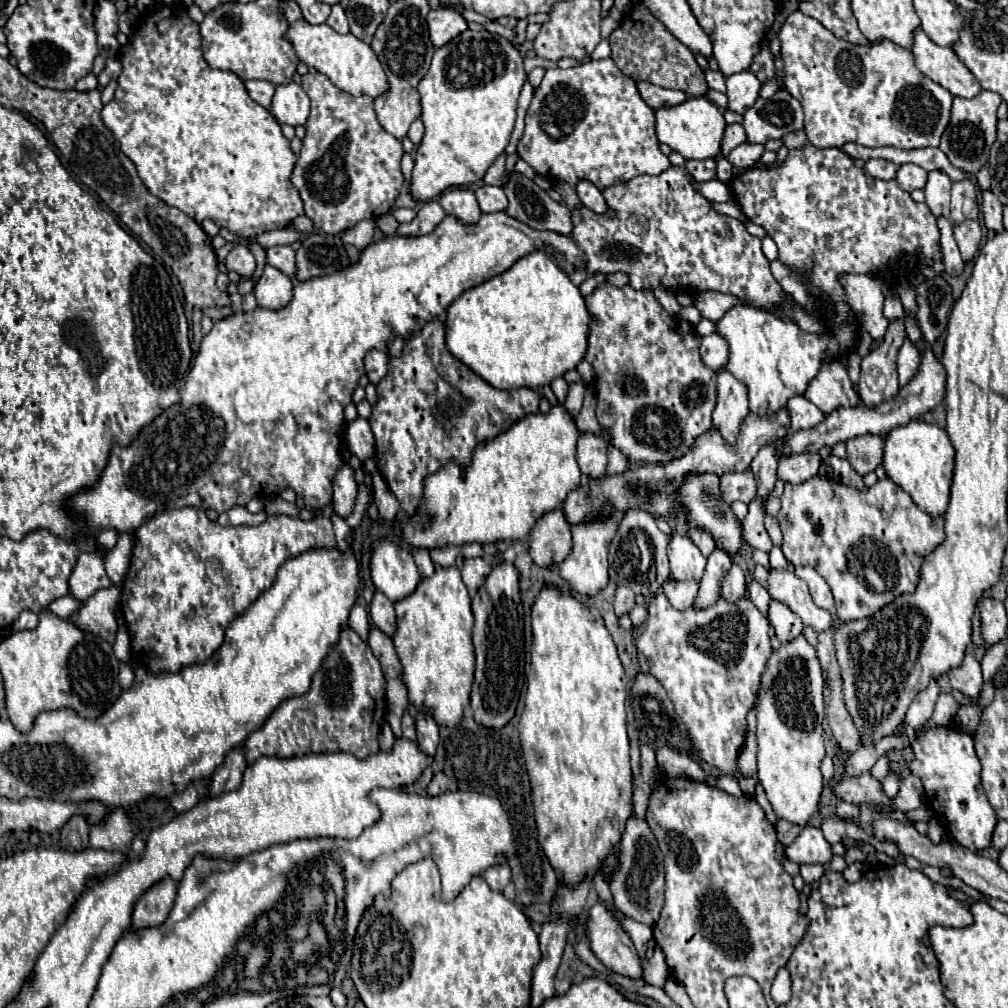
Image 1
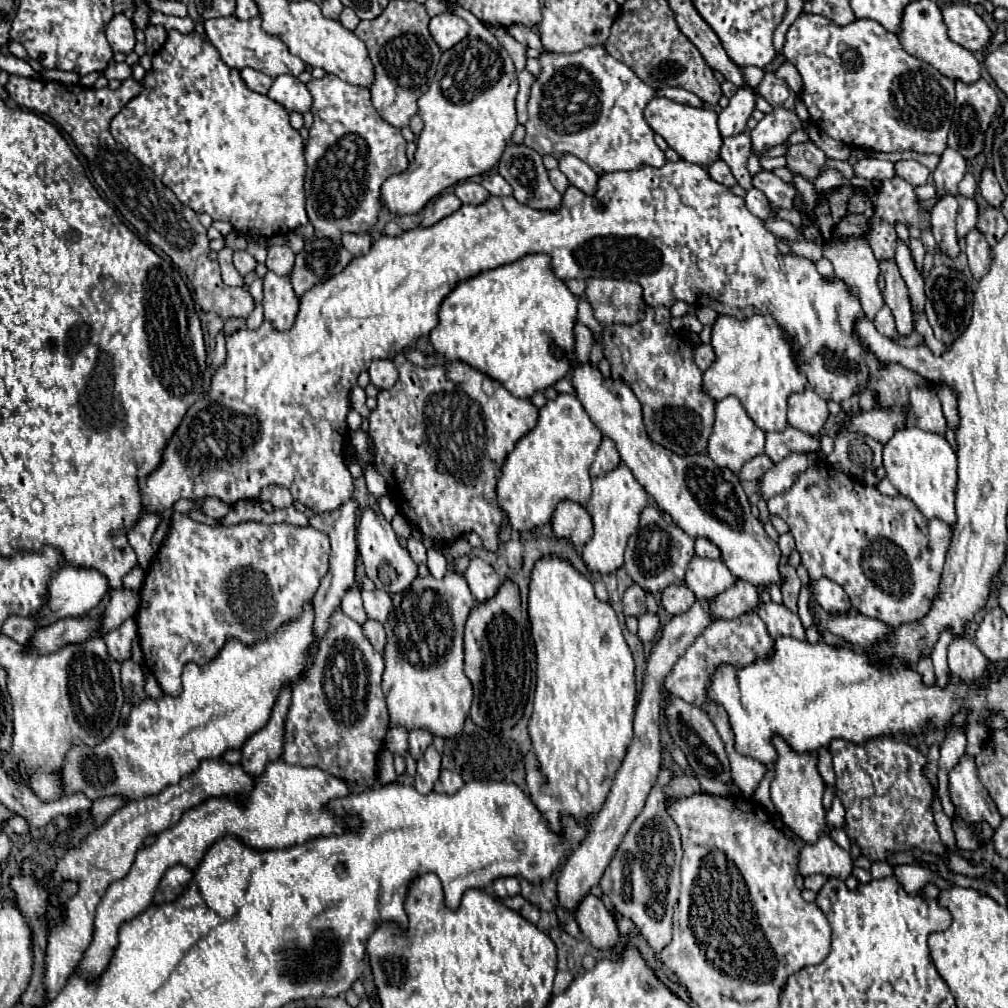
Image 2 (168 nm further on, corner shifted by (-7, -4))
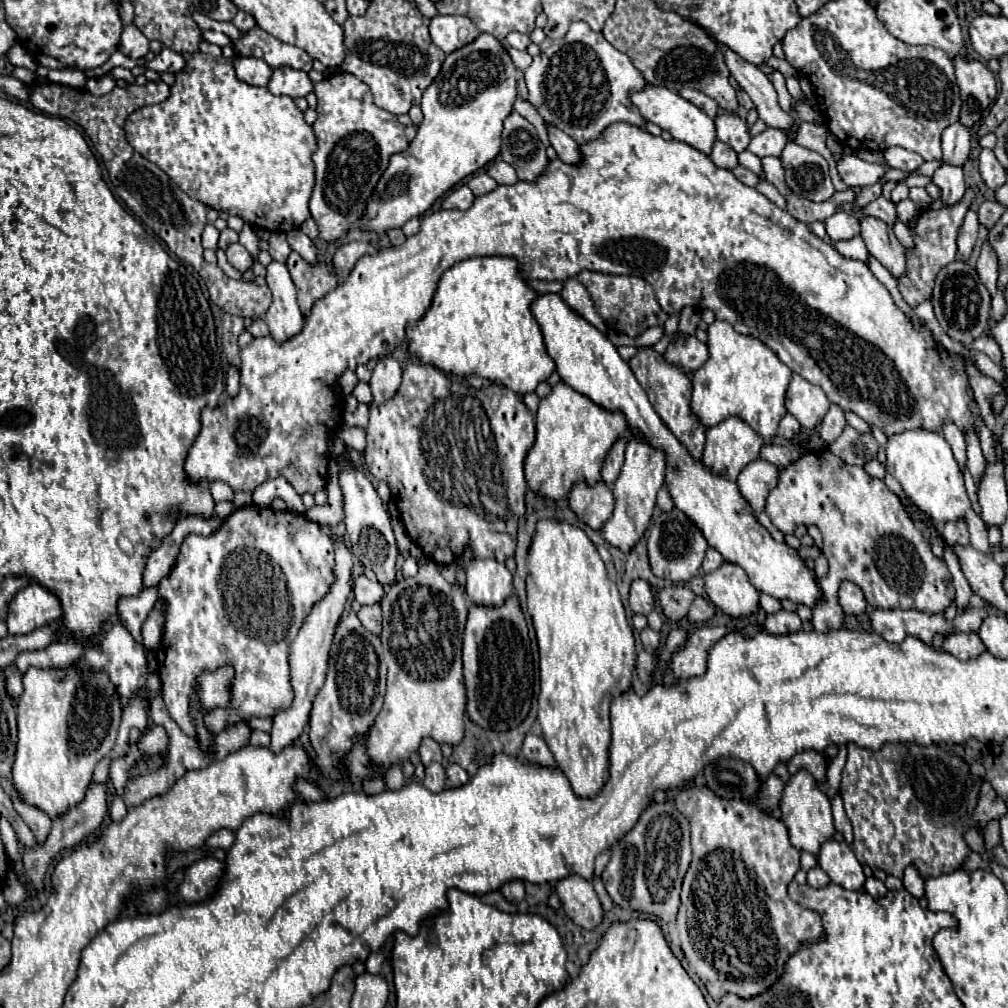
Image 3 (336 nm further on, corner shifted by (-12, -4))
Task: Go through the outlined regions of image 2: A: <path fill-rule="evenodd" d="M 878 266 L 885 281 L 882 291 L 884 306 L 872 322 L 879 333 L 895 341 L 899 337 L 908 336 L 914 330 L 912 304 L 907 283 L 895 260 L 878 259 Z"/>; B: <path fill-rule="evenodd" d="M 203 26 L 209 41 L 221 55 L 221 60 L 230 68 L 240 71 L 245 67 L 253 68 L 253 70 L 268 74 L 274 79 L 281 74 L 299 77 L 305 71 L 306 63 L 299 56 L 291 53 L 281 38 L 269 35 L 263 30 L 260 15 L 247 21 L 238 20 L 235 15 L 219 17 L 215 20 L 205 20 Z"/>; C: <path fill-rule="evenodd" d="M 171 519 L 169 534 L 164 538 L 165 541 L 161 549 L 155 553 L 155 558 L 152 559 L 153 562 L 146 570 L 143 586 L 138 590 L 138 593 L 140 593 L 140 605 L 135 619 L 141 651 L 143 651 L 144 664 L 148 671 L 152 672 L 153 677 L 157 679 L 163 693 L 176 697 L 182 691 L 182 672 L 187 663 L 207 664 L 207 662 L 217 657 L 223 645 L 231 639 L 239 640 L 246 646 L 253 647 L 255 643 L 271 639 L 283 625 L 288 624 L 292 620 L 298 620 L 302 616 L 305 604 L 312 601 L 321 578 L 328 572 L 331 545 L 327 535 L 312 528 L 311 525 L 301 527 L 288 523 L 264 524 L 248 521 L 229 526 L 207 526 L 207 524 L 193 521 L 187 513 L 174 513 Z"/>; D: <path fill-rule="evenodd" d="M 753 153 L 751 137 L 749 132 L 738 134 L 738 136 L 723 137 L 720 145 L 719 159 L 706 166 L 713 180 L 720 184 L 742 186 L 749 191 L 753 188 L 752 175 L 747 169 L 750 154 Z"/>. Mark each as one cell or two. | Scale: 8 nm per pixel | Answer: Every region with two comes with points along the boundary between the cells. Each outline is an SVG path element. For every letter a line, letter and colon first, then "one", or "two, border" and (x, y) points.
A: two, border (884, 304), (891, 310), (895, 327), (900, 336)
B: one
C: one
D: two, border (718, 160), (720, 159), (729, 168), (737, 184)

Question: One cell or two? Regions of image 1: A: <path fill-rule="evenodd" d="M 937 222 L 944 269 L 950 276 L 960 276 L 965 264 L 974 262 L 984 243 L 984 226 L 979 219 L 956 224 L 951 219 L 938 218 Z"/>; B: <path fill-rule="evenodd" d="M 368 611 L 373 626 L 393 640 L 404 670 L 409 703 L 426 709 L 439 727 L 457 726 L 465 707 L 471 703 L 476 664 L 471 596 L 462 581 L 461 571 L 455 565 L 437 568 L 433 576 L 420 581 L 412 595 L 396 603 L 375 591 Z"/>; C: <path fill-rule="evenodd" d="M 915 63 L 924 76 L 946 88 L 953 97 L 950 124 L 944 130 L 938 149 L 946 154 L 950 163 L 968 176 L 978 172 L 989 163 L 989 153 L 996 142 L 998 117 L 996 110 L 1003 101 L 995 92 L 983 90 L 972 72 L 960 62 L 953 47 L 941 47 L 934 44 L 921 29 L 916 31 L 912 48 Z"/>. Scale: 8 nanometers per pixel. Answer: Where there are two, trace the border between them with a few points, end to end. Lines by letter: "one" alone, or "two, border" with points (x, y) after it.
A: two, border (953, 223), (952, 236), (961, 257), (966, 262)
B: two, border (394, 603), (393, 608), (397, 628), (393, 637)
C: two, border (982, 89), (974, 97), (953, 97)

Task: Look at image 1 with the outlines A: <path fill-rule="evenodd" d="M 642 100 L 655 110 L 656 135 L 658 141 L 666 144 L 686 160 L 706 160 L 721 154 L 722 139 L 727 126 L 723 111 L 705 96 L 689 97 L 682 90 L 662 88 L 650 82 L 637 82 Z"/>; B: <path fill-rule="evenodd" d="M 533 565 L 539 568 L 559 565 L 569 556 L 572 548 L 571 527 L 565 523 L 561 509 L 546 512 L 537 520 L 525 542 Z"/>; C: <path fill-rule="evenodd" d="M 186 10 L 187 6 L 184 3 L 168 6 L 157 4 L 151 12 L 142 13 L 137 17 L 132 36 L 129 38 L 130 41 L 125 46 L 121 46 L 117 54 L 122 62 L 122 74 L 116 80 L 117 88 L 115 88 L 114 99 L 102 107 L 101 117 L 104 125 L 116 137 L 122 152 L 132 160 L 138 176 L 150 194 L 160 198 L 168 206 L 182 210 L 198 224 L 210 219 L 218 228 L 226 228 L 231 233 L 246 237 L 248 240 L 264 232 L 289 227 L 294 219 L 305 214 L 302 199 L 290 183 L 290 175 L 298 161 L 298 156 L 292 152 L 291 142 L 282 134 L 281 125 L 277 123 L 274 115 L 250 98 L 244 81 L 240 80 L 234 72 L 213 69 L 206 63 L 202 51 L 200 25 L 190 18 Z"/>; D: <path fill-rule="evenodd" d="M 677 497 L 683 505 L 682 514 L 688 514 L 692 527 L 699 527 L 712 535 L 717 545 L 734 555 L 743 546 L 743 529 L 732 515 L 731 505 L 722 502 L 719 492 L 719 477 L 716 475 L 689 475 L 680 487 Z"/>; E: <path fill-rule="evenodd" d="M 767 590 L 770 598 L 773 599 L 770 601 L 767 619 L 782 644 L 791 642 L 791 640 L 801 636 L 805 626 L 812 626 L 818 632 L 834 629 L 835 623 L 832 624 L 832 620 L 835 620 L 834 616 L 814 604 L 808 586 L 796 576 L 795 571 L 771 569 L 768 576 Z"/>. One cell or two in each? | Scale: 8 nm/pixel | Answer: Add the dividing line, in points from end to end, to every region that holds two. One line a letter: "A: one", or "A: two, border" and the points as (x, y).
A: two, border (688, 96), (684, 101), (676, 105), (660, 107), (655, 110)
B: one
C: one
D: one
E: two, border (773, 600), (776, 599), (787, 605), (805, 625)

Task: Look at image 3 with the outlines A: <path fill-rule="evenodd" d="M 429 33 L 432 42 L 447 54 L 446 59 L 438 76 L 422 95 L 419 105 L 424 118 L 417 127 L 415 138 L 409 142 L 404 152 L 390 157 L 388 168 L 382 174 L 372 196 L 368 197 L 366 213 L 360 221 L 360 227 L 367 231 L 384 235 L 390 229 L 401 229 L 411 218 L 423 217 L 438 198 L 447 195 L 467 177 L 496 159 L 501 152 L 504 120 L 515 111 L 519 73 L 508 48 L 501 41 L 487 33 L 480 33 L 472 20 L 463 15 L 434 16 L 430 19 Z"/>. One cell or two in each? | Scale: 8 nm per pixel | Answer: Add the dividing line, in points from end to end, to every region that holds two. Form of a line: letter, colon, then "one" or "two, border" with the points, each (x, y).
A: two, border (481, 34), (464, 45), (447, 55)

